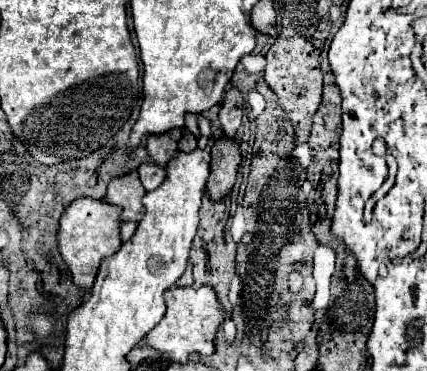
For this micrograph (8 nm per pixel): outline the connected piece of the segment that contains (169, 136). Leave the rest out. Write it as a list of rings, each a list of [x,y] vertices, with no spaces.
[[[181,128],[173,130],[173,132],[165,132],[161,136],[149,136],[147,138],[147,152],[151,156],[151,160],[159,166],[165,166],[177,152],[177,142],[181,138]]]

